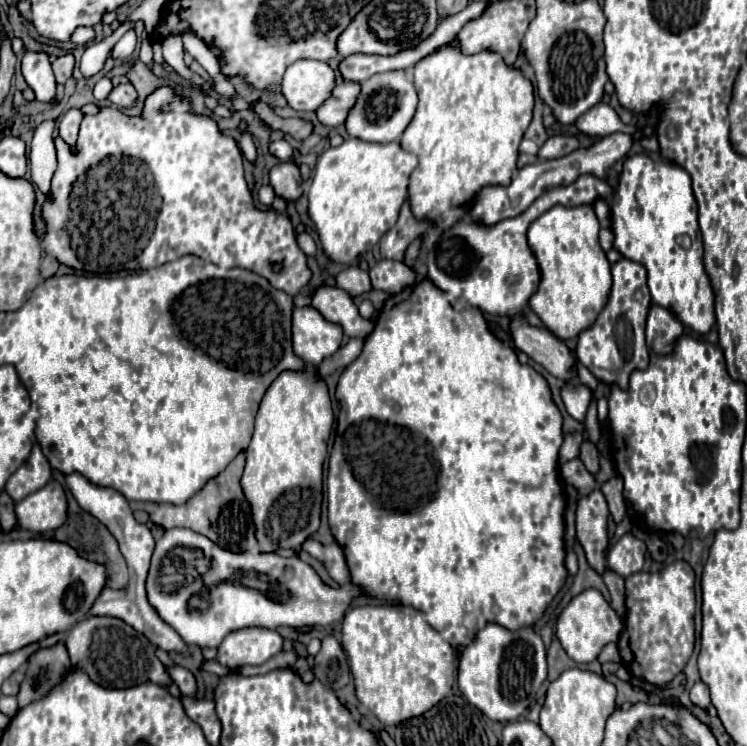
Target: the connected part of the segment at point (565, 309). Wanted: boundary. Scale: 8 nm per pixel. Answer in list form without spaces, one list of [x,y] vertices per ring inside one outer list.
[[[554,205],[528,227],[528,245],[540,267],[540,283],[530,297],[530,307],[562,341],[588,329],[610,293],[610,263],[598,243],[598,231],[600,223],[592,205]]]

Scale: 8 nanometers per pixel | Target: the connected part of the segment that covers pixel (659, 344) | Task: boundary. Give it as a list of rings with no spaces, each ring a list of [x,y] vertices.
[[[656,303],[650,305],[648,319],[646,319],[646,343],[652,351],[660,355],[670,353],[676,337],[680,337],[682,333],[684,333],[684,327],[672,311]]]

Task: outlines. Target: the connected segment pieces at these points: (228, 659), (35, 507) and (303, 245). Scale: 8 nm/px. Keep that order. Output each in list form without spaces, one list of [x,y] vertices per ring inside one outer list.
[[[248,627],[228,633],[218,647],[216,661],[230,669],[242,665],[262,665],[282,649],[282,637],[270,629]]]
[[[50,479],[42,489],[16,503],[16,517],[20,529],[34,533],[56,531],[60,525],[64,525],[64,517],[68,517],[64,485],[56,479]]]
[[[300,233],[298,235],[298,245],[300,245],[300,249],[308,255],[308,257],[316,257],[316,241],[308,235],[308,233]]]

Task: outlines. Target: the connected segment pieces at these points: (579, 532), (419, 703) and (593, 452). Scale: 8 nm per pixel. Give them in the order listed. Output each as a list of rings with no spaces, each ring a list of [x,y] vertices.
[[[600,487],[580,497],[576,505],[576,537],[586,551],[588,563],[602,575],[606,567],[604,551],[608,547],[608,503]]]
[[[392,603],[348,609],[342,625],[342,647],[348,653],[358,701],[384,725],[424,715],[452,689],[454,649],[414,607]]]
[[[586,439],[582,443],[578,457],[580,457],[580,461],[586,465],[586,469],[590,473],[596,473],[598,471],[598,449],[596,449],[596,445],[590,439]]]

